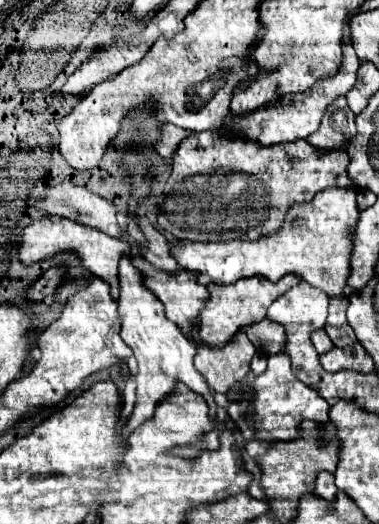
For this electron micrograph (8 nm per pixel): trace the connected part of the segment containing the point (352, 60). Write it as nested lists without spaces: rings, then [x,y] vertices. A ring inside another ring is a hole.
[[[347,43],[343,47],[343,63],[341,69],[337,71],[337,75],[329,77],[329,79],[321,79],[317,81],[311,89],[307,89],[305,93],[295,93],[295,95],[285,95],[283,101],[273,103],[269,107],[261,107],[259,111],[253,113],[253,121],[257,125],[261,125],[261,135],[259,135],[259,143],[269,145],[269,143],[285,143],[285,141],[295,141],[295,139],[305,139],[307,135],[311,135],[313,131],[319,129],[321,125],[321,117],[325,115],[325,109],[333,103],[333,99],[345,95],[349,89],[353,89],[355,85],[355,77],[357,77],[357,69],[361,65],[361,61],[355,55],[355,49]]]

